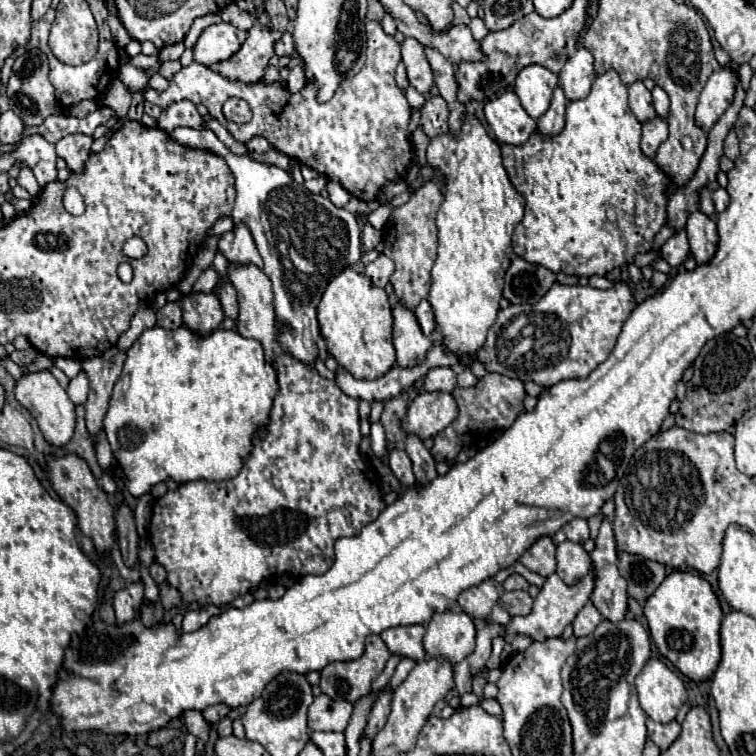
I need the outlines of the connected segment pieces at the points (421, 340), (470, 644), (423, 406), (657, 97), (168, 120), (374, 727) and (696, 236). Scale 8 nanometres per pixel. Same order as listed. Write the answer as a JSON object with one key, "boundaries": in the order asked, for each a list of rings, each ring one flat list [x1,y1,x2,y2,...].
{"boundaries":[[[402,300,394,306,394,346,396,346,396,362,400,366,414,366,422,360,432,346,432,340,424,336,422,328,418,328,418,320,414,320,414,312,402,304]],[[454,610,434,614,424,636,426,658,444,656,456,664,474,650,474,638,476,626,468,614]],[[422,392,402,420,404,432,416,434,422,440,432,438,450,426,458,416,458,406,450,392]],[[658,85,654,87,654,90,652,90,651,93,653,99,653,106,657,115,666,120,670,106,670,100,668,95]],[[180,100,170,104,162,110,162,116,158,118,158,128,164,132,172,132,178,126,188,126,196,130,204,130,204,118,198,114,196,106,190,100]],[[382,692,380,698,378,698,378,702,376,702,374,708,372,708,372,714,370,714,370,718,368,718,368,724,366,724,366,728,364,728,364,736,366,736,370,742,372,742,374,736,384,728,388,716,390,716,390,698,392,698,390,692]],[[702,212,690,214,686,222,686,234,690,242,690,250,696,258,698,264,708,264,718,250,718,232,716,232,716,222,710,220]]]}

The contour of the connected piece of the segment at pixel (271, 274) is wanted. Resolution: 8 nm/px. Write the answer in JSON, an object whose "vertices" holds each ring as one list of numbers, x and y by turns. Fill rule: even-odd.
{"vertices":[[228,156,226,160,228,168,232,170,236,178,236,204,232,208,234,224,246,222,250,228,254,242,258,246,258,252,264,260,264,274,272,280,274,290,274,306,276,306,276,324,288,326,278,334,278,342,284,352,290,352,294,358,302,362,314,364,314,358,318,354,316,338,320,334,318,326,318,300,322,300,322,292,326,290,326,284,342,272,342,268,348,268,356,264,362,256,362,242,358,244,358,234,362,232,358,228,358,220,352,212,344,208,336,208,328,198,322,194,312,194,306,190,306,186,296,184,286,170,280,170,276,166,258,164,248,156]]}

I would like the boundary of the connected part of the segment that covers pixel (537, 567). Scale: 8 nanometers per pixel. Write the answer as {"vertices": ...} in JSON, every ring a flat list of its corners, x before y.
{"vertices":[[540,536,518,560,528,570,548,578,552,572,556,572,556,544,550,536]]}

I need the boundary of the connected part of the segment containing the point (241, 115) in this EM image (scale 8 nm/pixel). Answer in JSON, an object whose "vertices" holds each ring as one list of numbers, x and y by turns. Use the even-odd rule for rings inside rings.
{"vertices":[[230,98,230,100,224,104,222,112,224,112,224,116,226,116,228,120,238,122,238,124,248,122,248,120,252,118,252,112,250,112,248,104,246,104,244,100,240,100,240,98]]}

